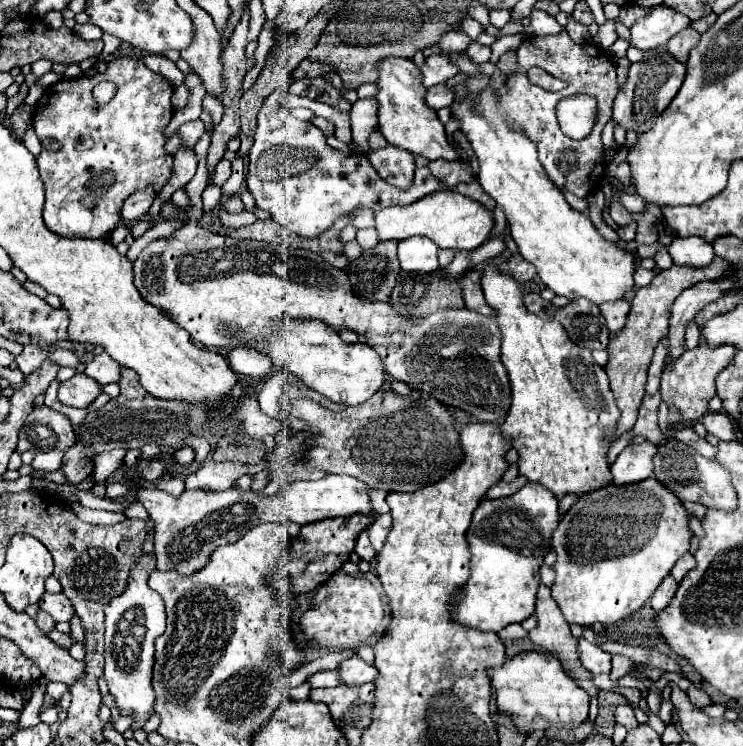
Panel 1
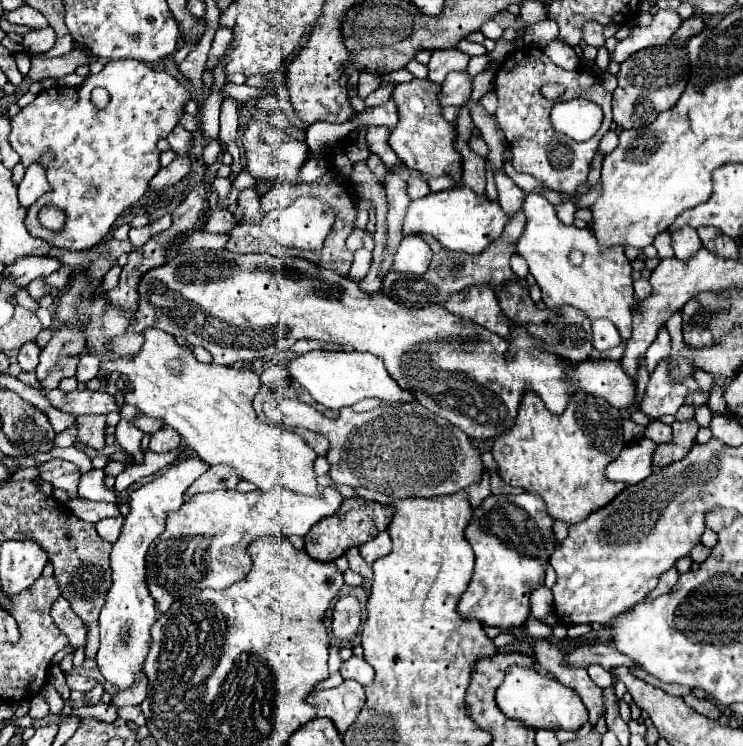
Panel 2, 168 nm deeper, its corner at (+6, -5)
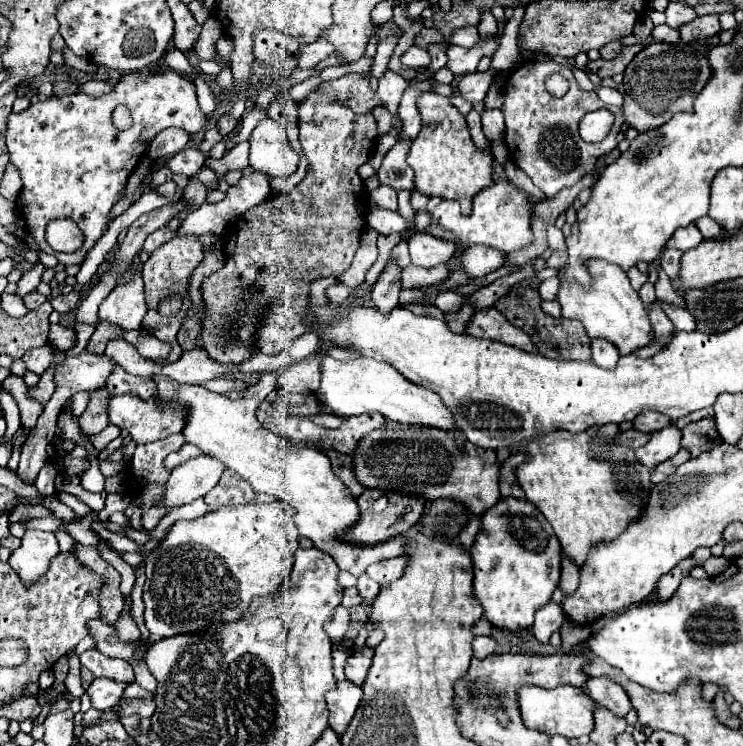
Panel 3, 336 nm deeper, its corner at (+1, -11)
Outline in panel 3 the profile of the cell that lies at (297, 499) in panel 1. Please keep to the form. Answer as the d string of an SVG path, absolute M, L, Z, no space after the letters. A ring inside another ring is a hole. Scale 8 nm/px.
M279 499L271 501L271 503L247 503L247 505L223 505L215 511L205 513L203 517L191 519L191 521L177 521L173 523L173 527L169 527L167 537L147 555L145 559L145 575L147 581L143 585L143 601L145 601L145 625L149 629L149 633L157 639L161 637L171 637L171 635L179 635L179 633L193 633L193 631L201 631L207 629L211 623L219 621L219 619L237 619L245 609L247 603L251 601L253 595L267 595L273 593L275 589L287 587L289 585L289 571L293 565L293 553L299 547L300 534L293 520L295 508Z

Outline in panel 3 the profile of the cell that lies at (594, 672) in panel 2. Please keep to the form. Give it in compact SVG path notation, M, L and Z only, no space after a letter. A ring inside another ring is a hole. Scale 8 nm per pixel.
M591 677L585 683L585 693L597 703L603 703L603 707L615 711L617 715L627 715L627 711L631 709L631 701L623 687L619 687L609 677Z

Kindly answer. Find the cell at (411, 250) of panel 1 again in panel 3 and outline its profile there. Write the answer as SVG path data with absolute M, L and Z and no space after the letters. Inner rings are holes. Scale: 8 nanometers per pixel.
M415 233L409 239L411 265L417 265L417 267L431 269L439 263L445 263L455 251L457 251L457 245L453 241L443 241L429 233Z

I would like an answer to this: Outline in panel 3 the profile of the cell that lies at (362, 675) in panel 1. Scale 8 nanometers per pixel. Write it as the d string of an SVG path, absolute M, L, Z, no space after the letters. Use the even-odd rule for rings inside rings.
M365 649L365 653L361 653L361 655L351 655L345 663L347 679L361 687L371 669L371 661L373 661L373 649Z

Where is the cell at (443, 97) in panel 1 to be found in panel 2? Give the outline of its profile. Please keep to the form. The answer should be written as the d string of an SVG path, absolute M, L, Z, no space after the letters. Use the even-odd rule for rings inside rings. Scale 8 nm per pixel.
M448 73L442 91L440 91L440 105L456 105L462 107L472 95L472 77L468 73Z

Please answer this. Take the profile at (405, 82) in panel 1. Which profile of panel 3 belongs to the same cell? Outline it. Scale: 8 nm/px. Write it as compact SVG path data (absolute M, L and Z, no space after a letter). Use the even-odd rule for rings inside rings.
M423 91L417 97L417 107L421 113L421 133L411 145L407 163L415 171L415 189L427 197L439 195L447 199L461 201L463 213L471 211L471 199L485 187L489 187L493 169L491 153L479 151L469 135L465 117L453 107L449 97L443 97L435 91Z

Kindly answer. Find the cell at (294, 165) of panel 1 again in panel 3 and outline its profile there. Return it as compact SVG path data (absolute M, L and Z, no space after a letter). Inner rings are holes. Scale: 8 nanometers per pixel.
M273 119L261 121L251 133L249 165L269 177L289 177L297 171L299 155L287 141L285 127Z

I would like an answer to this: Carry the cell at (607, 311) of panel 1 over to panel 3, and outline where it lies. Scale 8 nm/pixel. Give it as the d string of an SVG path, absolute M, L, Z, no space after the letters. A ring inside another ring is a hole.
M593 339L591 341L591 351L593 351L593 361L603 367L603 369L611 369L615 367L615 363L619 361L619 351L617 347L607 341L607 339Z

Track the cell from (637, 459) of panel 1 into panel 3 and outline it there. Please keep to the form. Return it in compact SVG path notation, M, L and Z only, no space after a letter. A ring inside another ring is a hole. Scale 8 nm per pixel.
M669 425L663 431L651 433L649 443L639 447L635 451L635 457L641 465L645 465L649 471L653 471L659 463L671 459L679 451L679 447L681 447L679 439L681 439L681 431L675 425Z

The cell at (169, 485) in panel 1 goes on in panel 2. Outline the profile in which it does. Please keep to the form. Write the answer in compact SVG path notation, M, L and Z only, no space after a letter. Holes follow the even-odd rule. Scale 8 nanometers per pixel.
M198 457L182 459L180 463L168 467L154 481L130 493L130 513L122 525L120 539L110 553L112 587L106 593L106 603L100 611L100 649L96 655L104 679L112 685L118 685L120 691L128 689L134 683L134 675L142 671L142 663L146 659L150 643L150 629L158 619L154 599L146 587L146 551L150 543L164 531L168 511L178 511L182 507L186 489L202 473L206 473L208 467L210 465L206 465Z

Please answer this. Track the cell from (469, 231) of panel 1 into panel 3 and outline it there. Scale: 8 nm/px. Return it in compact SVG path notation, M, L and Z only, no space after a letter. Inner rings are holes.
M503 179L499 183L493 183L487 189L479 191L473 201L475 201L475 211L471 211L471 215L463 215L459 211L457 201L453 201L453 199L443 199L435 207L435 211L431 211L431 221L437 225L443 225L447 231L451 231L457 237L455 243L461 249L467 249L473 245L485 245L485 247L493 247L493 249L511 253L533 241L531 227L529 227L531 205L529 205L527 193L523 189L519 189L511 181Z

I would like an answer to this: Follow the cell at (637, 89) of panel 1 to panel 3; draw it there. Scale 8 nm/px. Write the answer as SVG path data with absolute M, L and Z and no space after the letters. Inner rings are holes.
M677 41L677 43L649 43L627 65L627 71L625 71L625 79L623 79L623 87L625 87L623 117L625 117L625 123L629 127L637 129L639 133L643 133L643 131L661 127L663 123L667 123L679 111L693 111L693 101L699 95L699 91L705 87L707 79L711 79L711 67L707 63L705 45L703 43L683 43L683 41ZM677 55L685 55L687 61L681 63L681 57L677 59Z

